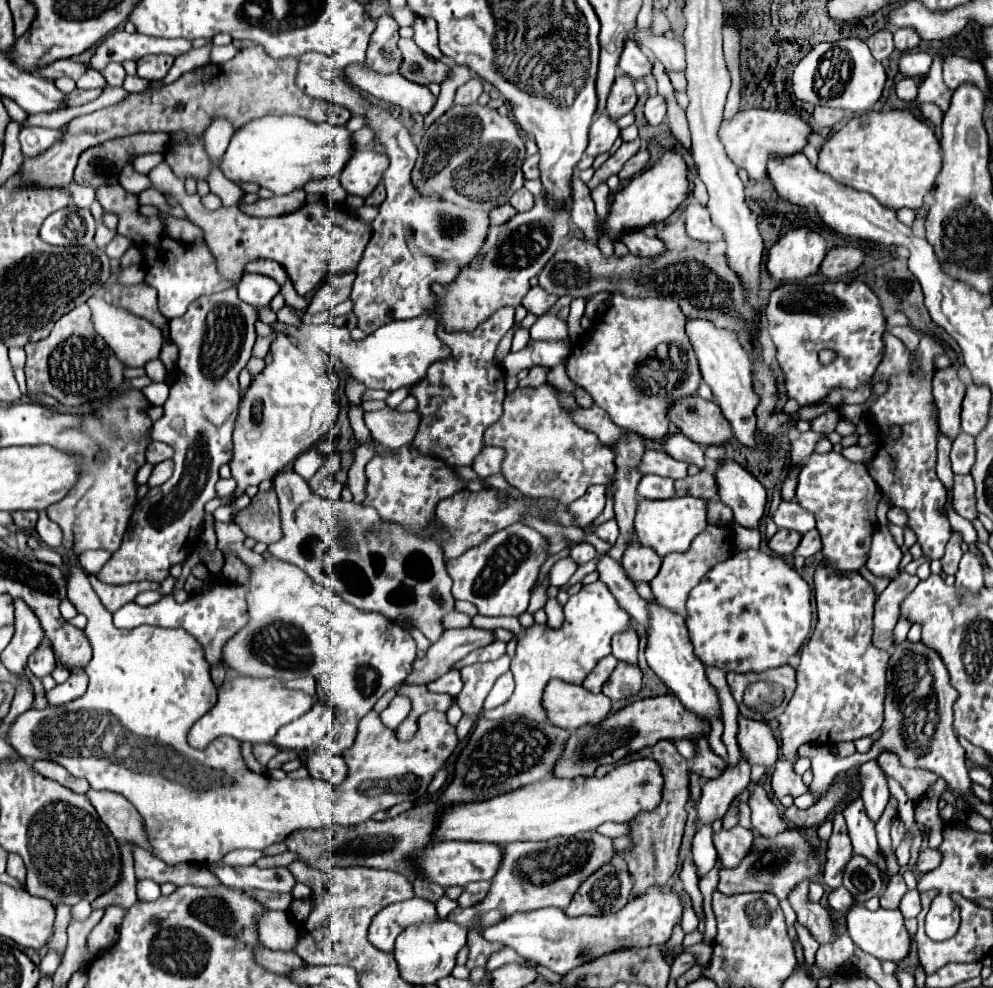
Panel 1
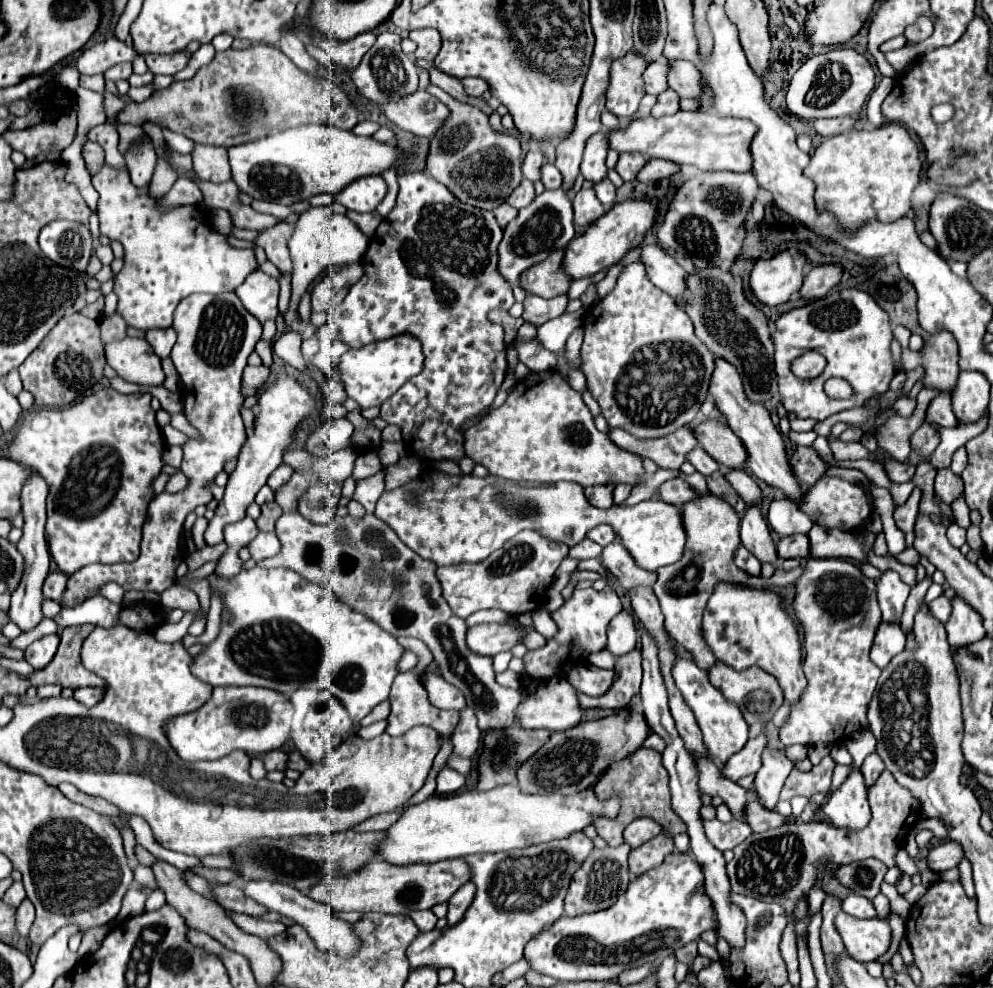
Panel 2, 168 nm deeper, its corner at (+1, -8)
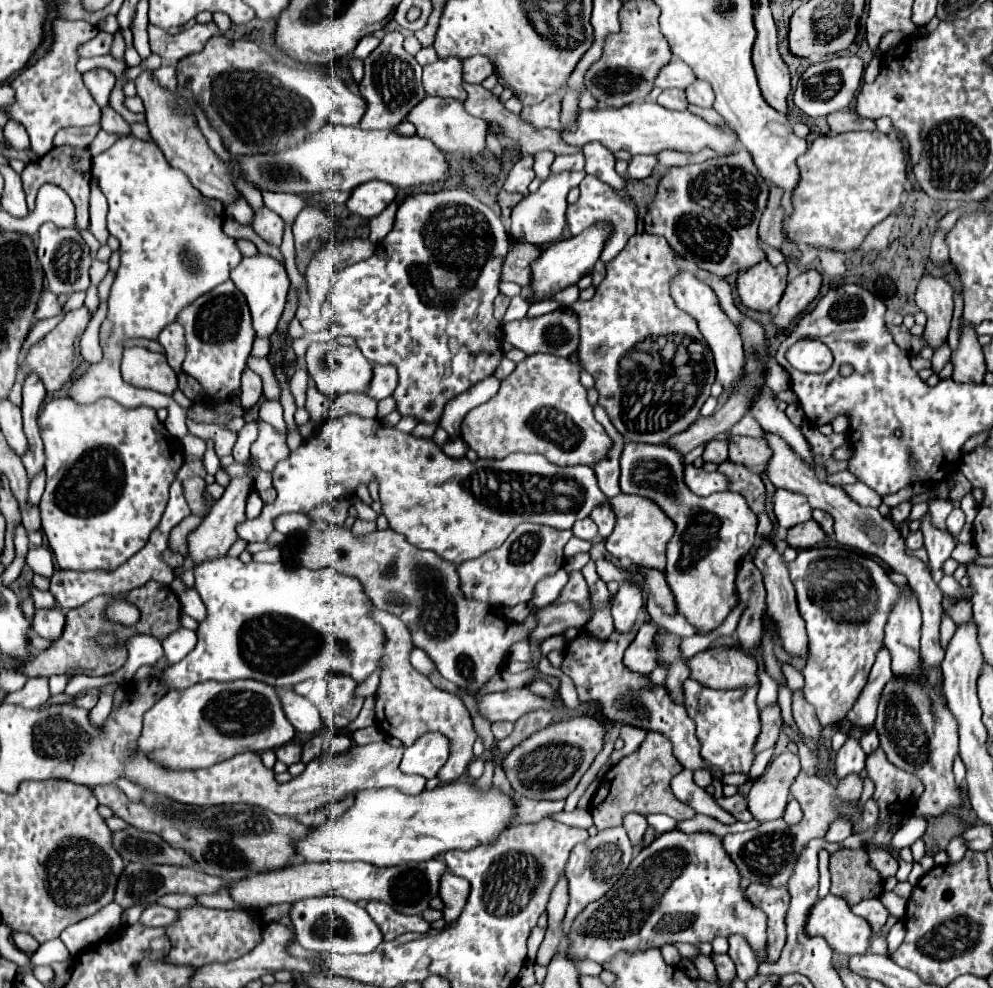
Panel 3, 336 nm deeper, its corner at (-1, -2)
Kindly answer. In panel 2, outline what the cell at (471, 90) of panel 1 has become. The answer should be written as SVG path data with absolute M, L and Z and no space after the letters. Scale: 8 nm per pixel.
M476 77L462 79L462 85L470 97L482 97L484 91L488 91L488 83L484 79L476 79Z

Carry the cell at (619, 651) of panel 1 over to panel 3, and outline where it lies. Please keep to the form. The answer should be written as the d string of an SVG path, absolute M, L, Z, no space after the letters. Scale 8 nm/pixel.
M622 583L618 593L612 601L612 617L614 617L614 629L626 631L634 625L636 617L640 615L640 609L644 605L642 589L634 583Z

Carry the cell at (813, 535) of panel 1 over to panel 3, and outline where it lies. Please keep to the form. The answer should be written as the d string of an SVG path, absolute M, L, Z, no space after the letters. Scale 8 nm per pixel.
M814 509L814 511L812 511L812 517L822 525L822 529L826 531L826 535L828 535L828 537L832 537L832 535L834 535L830 513L826 513L826 511L822 511L822 509Z

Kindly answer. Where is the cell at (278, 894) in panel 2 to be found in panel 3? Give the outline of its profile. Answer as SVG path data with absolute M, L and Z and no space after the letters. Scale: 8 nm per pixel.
M312 897L296 901L290 913L298 943L308 951L372 953L382 943L382 931L368 911L344 897Z

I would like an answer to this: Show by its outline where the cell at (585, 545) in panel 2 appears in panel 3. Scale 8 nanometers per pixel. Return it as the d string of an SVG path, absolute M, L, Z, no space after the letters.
M586 517L586 519L580 519L580 521L576 521L576 523L574 523L572 533L574 533L578 539L592 541L592 539L596 537L598 529L596 529L596 523L594 523L590 517Z

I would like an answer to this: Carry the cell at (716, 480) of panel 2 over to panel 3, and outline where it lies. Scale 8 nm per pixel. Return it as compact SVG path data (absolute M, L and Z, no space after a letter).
M724 461L720 463L720 473L724 473L732 481L732 491L738 491L740 495L746 497L748 505L754 509L754 513L766 511L766 487L760 479L760 475L750 473L744 465Z

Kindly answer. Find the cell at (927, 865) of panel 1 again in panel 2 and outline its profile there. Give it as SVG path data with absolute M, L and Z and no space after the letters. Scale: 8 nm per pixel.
M944 841L944 843L936 845L934 849L930 849L930 853L926 855L926 861L934 873L942 873L946 869L958 867L962 857L964 857L964 853L962 853L962 847L958 843Z

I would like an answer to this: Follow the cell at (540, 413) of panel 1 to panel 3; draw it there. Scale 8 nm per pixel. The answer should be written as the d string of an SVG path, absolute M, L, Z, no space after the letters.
M528 355L500 381L500 389L490 401L466 413L460 425L462 439L478 457L488 459L504 459L512 453L540 453L554 465L594 465L598 457L608 453L610 441L594 419L586 389L580 383L580 371L582 367L576 361L568 363L564 357Z

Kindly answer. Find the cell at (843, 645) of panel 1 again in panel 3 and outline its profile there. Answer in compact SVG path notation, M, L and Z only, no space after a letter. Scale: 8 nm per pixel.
M852 547L802 549L786 567L810 639L810 657L802 671L806 679L802 693L816 709L820 725L828 727L844 721L848 709L852 709L852 701L864 689L876 653L882 649L888 613L900 599L900 589L880 563Z

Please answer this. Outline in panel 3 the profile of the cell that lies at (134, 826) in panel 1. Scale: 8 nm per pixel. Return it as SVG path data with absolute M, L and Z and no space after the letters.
M174 893L174 895L164 895L160 897L160 901L156 901L158 905L164 905L164 907L170 907L170 909L184 909L184 907L192 907L196 905L196 899L192 895L180 895L180 893Z

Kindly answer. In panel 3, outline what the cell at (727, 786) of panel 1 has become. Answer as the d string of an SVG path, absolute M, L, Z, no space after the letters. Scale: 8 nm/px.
M768 705L762 713L762 733L760 733L760 741L756 743L756 751L764 751L768 747L772 747L780 735L782 729L782 715L780 715L780 705Z

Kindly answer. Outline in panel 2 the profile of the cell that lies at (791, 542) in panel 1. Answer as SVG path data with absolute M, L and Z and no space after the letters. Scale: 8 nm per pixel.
M788 535L782 537L776 545L780 559L806 559L808 557L808 537L806 535Z

